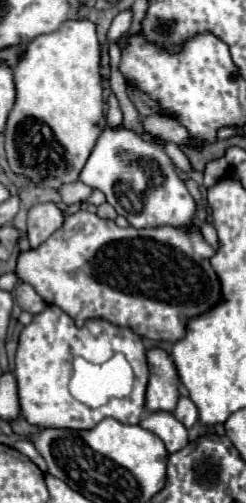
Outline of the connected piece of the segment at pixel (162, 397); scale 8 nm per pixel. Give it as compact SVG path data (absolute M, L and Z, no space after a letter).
M160 349L148 351L148 367L150 379L146 387L146 409L150 413L158 411L174 411L178 401L178 373L174 371L174 363L168 353Z

